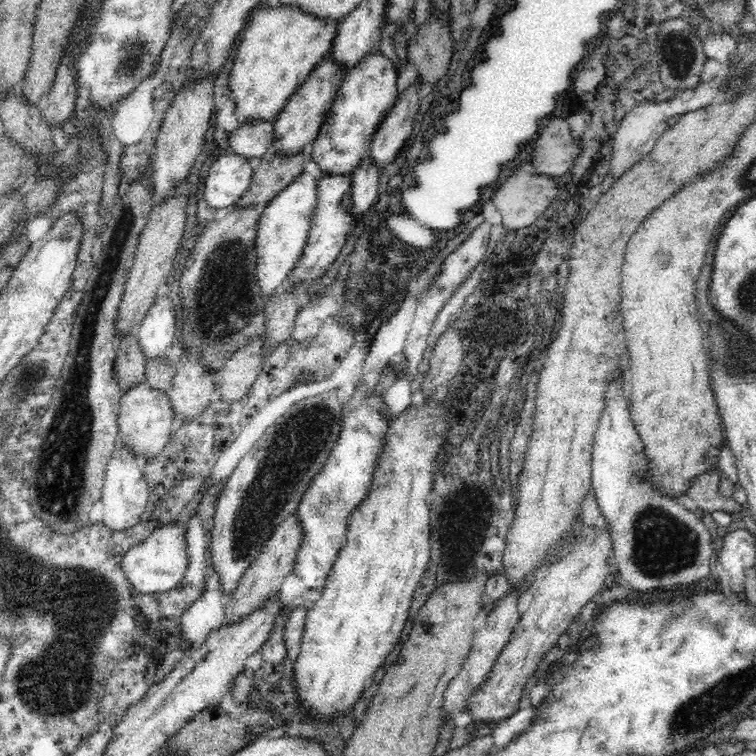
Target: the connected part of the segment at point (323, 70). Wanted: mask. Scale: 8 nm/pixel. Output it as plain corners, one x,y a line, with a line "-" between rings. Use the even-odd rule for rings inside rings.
329,54
322,58
312,73
308,74
308,78
296,89
291,99
288,100
287,106
284,106
284,110
272,122
275,137
269,148
271,152
282,151
283,154
296,154
304,150
304,146
317,137
330,112
336,91
340,88
349,70
348,67
336,63
336,60

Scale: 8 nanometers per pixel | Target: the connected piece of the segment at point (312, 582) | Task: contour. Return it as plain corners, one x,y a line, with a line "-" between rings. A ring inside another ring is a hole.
384,365
377,372
377,381
373,384
371,389
368,389
368,383
366,381
359,380
355,386
352,397
348,400
345,415
342,421
342,430
324,466
321,471
312,479
311,485
304,491
303,497
297,506
295,511
296,516
299,516
300,523
303,524
304,537
302,537
302,546
298,550
298,554
295,558
295,565
293,566
292,573
296,574
309,590
314,589
316,591
322,591
328,574
332,570
332,566
336,562
341,549
345,544
345,535
347,534
348,524
352,512
356,510
356,507
364,500
365,495
368,494
370,484
372,484
372,474
376,470
376,460
380,456
381,443
384,442
385,426
384,411
382,407
372,407
368,405
366,398
373,394
373,396
379,396
379,404
384,402
384,396
388,389
394,385
396,380
396,371
392,365

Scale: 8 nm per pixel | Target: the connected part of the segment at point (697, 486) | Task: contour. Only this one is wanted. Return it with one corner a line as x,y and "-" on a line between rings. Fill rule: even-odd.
717,465
705,470
691,482
686,496
697,503
700,510
712,513
724,511
726,513
741,512
743,505
739,504
733,497
726,498
720,493
720,480
723,472

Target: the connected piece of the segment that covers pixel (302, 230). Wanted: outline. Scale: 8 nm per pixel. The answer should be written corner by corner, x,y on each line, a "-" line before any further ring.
304,171
274,197
259,214
256,229
256,280
262,297
276,290
303,255
308,233
317,205
317,178

